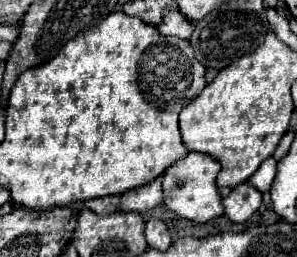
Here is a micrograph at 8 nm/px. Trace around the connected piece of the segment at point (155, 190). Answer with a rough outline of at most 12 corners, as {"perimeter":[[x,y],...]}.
{"perimeter":[[161,176],[121,196],[121,212],[145,212],[163,202]]}

